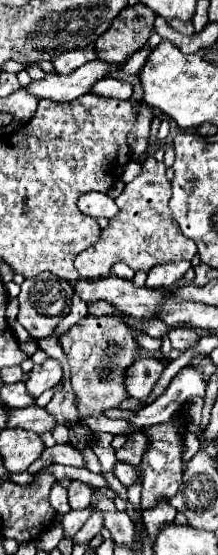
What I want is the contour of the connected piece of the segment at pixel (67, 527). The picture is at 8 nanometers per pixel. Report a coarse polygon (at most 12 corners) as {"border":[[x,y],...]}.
{"border":[[90,507],[68,511],[62,519],[64,535],[74,537],[92,513]]}

